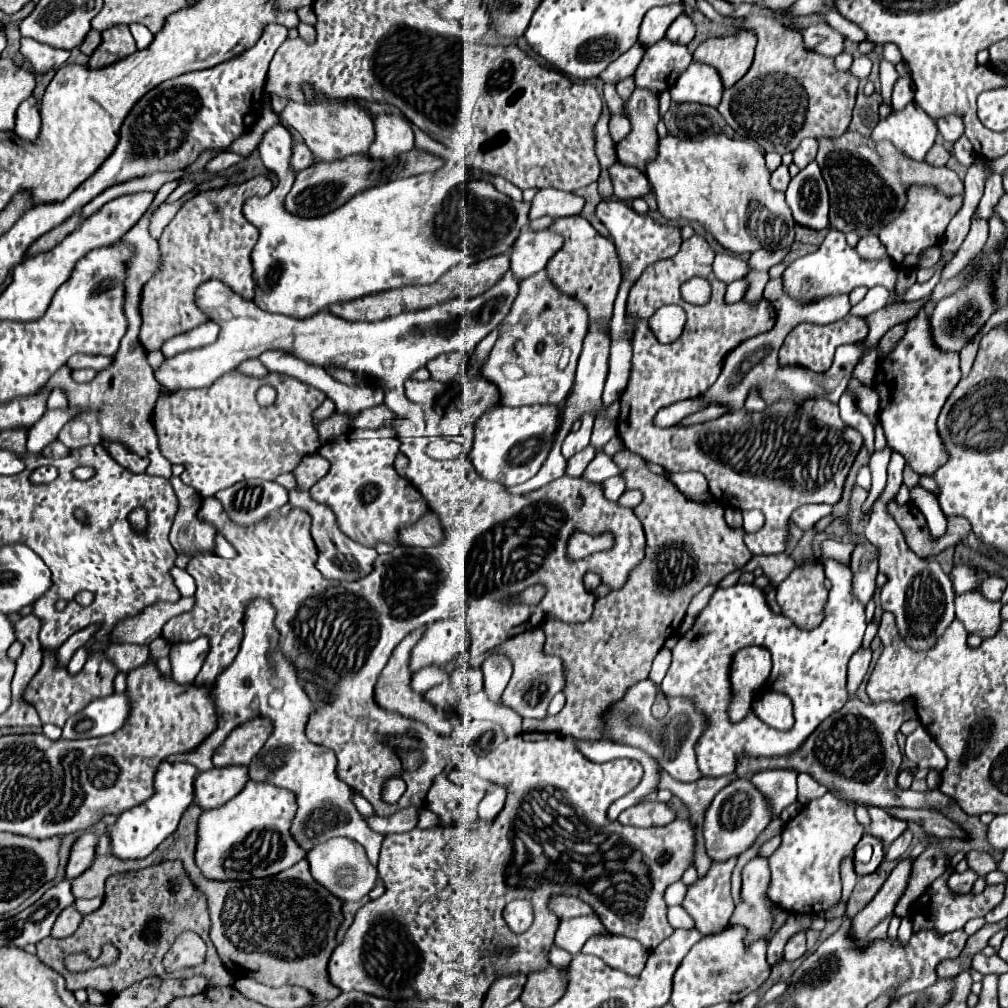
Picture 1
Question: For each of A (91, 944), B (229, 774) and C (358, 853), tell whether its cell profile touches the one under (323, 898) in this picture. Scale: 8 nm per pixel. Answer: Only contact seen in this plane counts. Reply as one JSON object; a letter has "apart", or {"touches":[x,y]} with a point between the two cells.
{"A":{"touches":[195,887]},"B":{"touches":[199,805]},"C":{"touches":[320,883]}}

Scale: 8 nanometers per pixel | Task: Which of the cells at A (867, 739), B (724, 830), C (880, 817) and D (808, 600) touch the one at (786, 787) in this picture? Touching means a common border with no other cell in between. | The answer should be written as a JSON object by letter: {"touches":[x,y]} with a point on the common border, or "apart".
{"A":{"touches":[775,768]},"B":{"touches":[763,795]},"C":"apart","D":"apart"}

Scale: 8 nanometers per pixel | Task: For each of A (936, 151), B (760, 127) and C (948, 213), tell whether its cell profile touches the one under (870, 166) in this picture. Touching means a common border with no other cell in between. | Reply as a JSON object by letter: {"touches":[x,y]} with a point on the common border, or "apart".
{"A":{"touches":[933,165]},"B":{"touches":[831,138]},"C":{"touches":[906,199]}}

